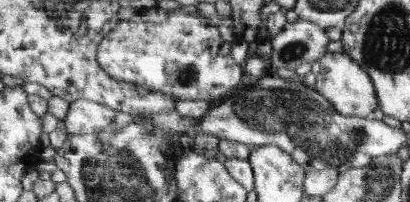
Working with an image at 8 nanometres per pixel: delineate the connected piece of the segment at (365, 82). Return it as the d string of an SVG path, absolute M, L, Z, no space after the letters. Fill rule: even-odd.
M329 52L320 60L321 70L317 74L314 89L325 95L340 114L369 118L379 107L379 98L369 72L356 62L350 54Z

